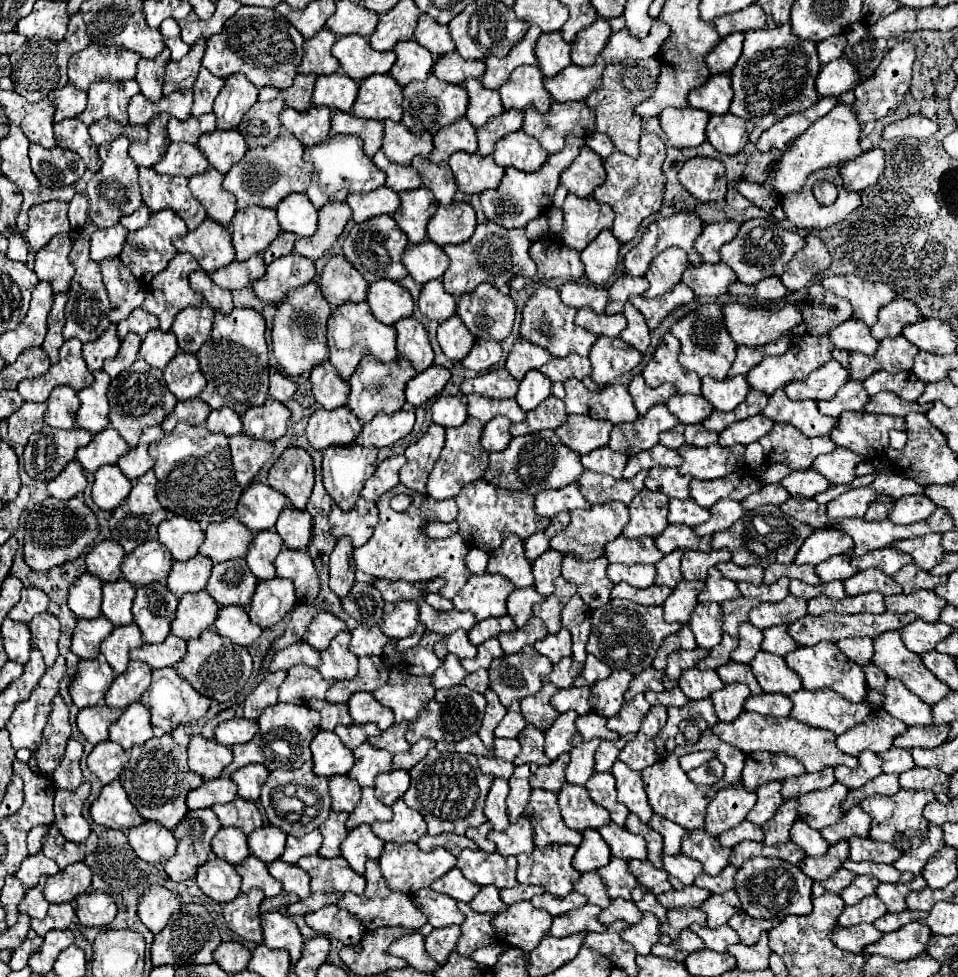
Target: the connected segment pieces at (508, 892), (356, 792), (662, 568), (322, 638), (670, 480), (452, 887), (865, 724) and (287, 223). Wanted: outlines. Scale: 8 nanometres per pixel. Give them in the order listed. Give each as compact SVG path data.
M516 885L516 887L510 887L510 889L500 889L500 899L506 903L506 905L514 905L518 901L530 901L534 895L540 895L544 893L544 889L540 885Z
M348 775L330 777L328 783L330 797L332 797L332 811L354 811L356 803L360 801L360 785Z
M676 549L656 563L656 583L658 585L666 585L666 587L674 589L682 581L682 575L680 575L682 553L684 553L682 549Z
M320 613L308 625L306 643L310 643L314 649L322 651L344 629L346 629L346 623L342 619L334 617L332 613Z
M654 467L648 471L646 477L646 487L650 491L660 491L668 497L676 499L690 499L690 475L680 475L678 469L668 469L668 467Z
M454 867L452 871L448 871L440 879L436 879L430 885L430 889L444 893L444 895L450 895L456 901L466 901L466 903L470 903L476 897L476 893L480 891L480 887L476 883L468 881L458 867Z
M874 709L868 719L864 719L860 725L852 727L852 731L846 731L838 735L836 747L848 755L858 755L864 749L870 749L874 753L888 751L892 747L892 739L906 731L906 725L892 715L888 715L882 709Z
M306 193L288 195L284 201L280 201L276 213L280 227L298 237L310 237L318 227L318 211Z

